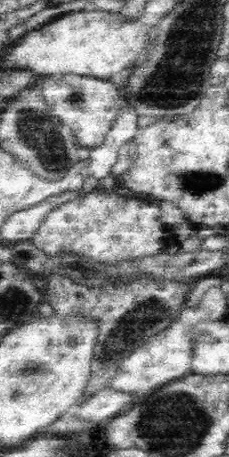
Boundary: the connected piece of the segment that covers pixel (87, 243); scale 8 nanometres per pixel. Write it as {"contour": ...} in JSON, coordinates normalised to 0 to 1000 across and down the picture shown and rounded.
{"contour":[[[393,411],[345,440],[218,466],[210,481],[140,521],[223,556],[319,547],[441,569],[572,565],[721,545],[773,547],[782,534],[738,508],[742,499],[716,495],[694,462],[686,449],[598,440],[581,431],[546,435],[528,427],[437,425]]]}

